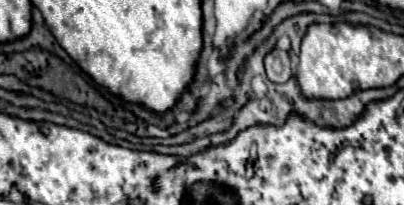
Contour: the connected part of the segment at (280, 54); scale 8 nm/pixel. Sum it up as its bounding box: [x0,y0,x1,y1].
[264,49,292,83]

